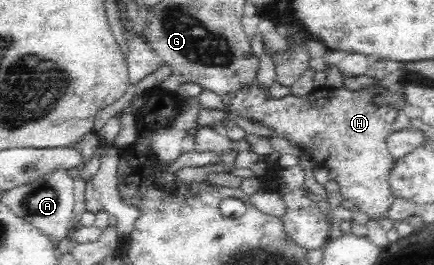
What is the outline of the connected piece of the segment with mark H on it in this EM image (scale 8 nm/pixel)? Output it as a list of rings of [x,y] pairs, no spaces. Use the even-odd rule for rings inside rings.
[[[259,82],[245,83],[237,90],[220,94],[221,102],[227,106],[229,114],[247,118],[253,124],[261,124],[271,128],[275,134],[283,136],[298,144],[308,158],[315,160],[316,166],[323,167],[329,171],[330,180],[335,181],[340,188],[340,193],[353,202],[370,219],[387,219],[389,208],[393,204],[395,195],[391,189],[391,172],[395,170],[397,161],[389,152],[386,145],[387,137],[393,133],[393,122],[396,122],[398,109],[391,104],[375,105],[373,98],[383,92],[383,88],[365,87],[359,90],[348,88],[317,88],[308,95],[286,95],[282,98],[271,98],[269,88],[259,87]]]

